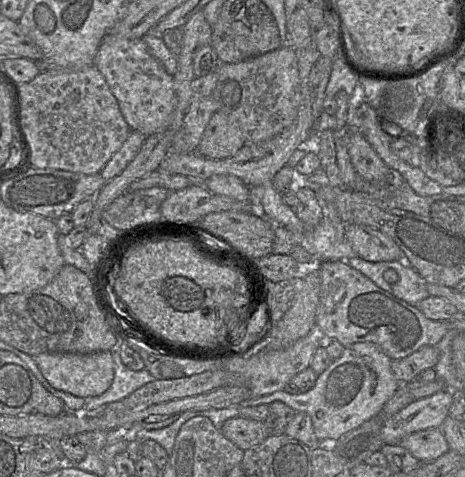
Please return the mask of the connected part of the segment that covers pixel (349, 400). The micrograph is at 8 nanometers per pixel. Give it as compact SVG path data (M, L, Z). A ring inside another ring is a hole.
M354 343L344 348L340 358L332 361L307 392L293 395L280 390L266 396L248 399L241 402L240 406L270 405L275 401L281 401L296 412L305 412L311 417L315 434L322 444L334 443L344 434L378 415L394 395L400 382L396 380L391 364L392 359L376 344Z

